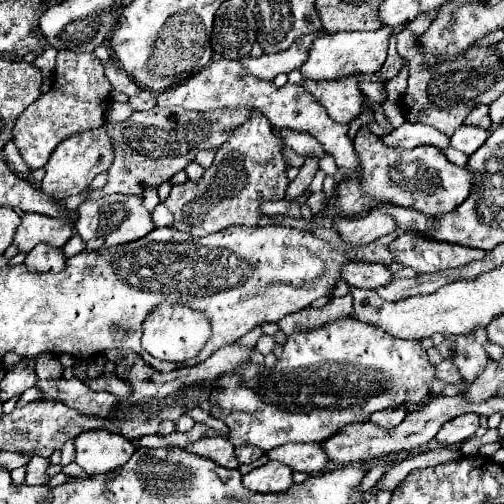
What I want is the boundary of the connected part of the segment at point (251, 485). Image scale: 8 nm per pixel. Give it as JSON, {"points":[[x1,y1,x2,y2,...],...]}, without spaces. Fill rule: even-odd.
{"points":[[273,460,257,466,255,470,243,476,243,486,261,494,283,492,291,484,293,484,293,470,287,464]]}

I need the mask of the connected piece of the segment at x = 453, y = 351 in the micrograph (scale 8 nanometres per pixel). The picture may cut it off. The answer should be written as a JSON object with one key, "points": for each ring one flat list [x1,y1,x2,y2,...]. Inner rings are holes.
{"points":[[477,326,475,332,467,336,451,336,451,338,445,336,445,340,437,346,437,350,443,358,451,358,451,362,459,368,463,378,475,380,489,358,487,352,483,350,485,342,487,342,485,330]]}

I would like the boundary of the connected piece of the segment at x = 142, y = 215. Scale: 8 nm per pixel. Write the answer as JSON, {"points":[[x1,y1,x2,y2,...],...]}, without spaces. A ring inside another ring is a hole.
{"points":[[111,194,97,202,83,202,79,206,79,220,75,220,75,230,87,244,87,250,95,250,101,246,115,246,125,244,129,240,139,240,153,230,151,212,143,206,141,196,125,196,125,194]]}

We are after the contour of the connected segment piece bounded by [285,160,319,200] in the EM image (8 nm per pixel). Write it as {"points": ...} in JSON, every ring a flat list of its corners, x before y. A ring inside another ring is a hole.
{"points":[[307,160,305,166,301,168,299,176,289,184,285,200,297,200,299,196,303,196,303,192,305,192,307,186,311,184,311,180,313,180,313,176,315,176,317,170,319,170,319,160]]}

